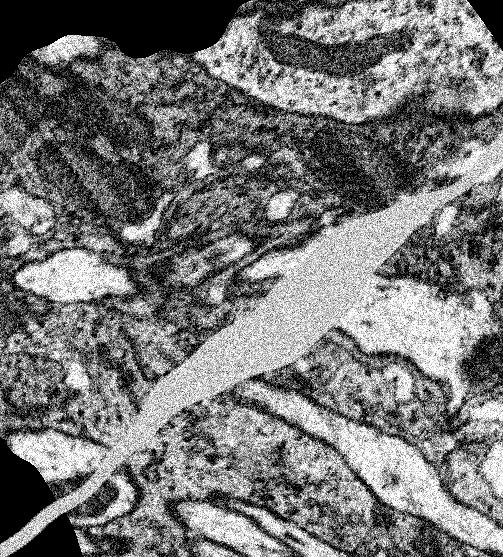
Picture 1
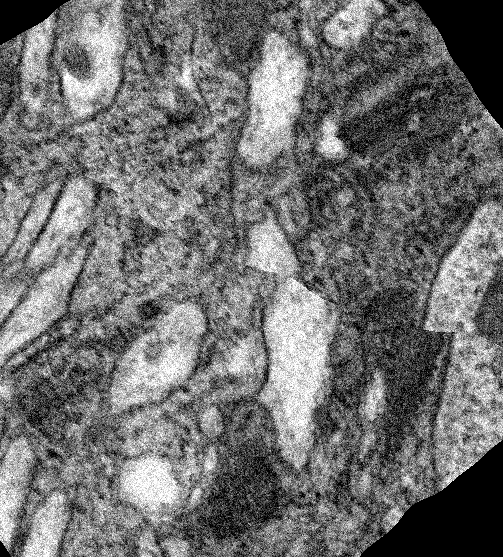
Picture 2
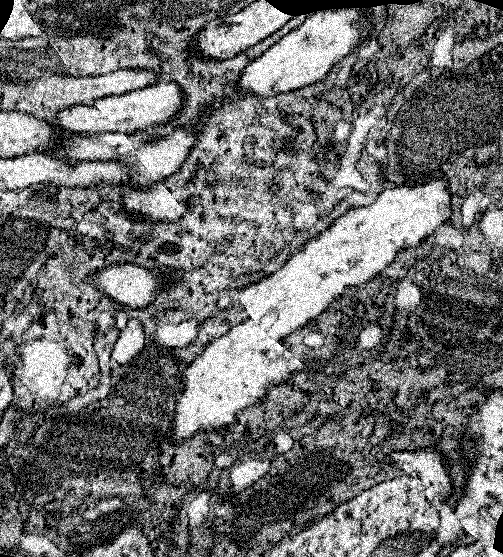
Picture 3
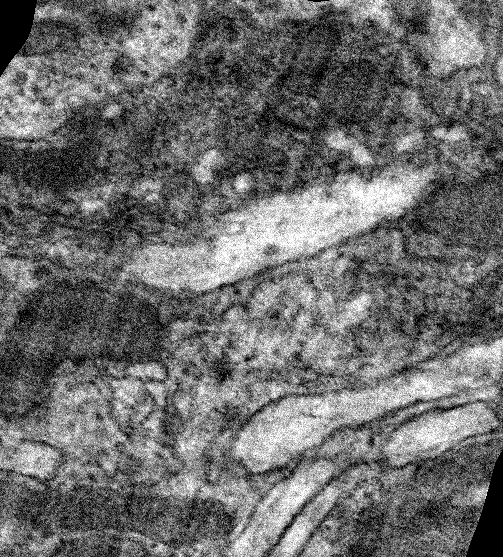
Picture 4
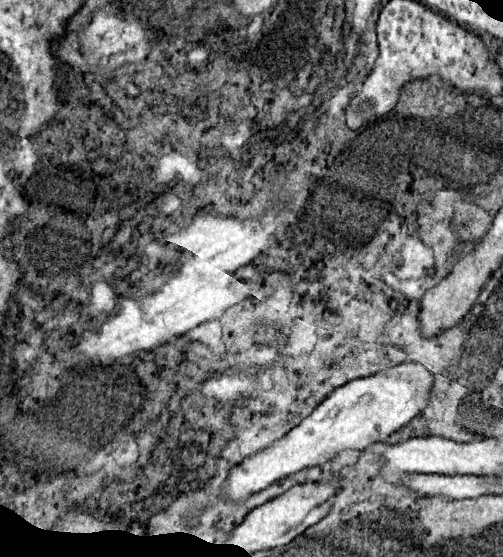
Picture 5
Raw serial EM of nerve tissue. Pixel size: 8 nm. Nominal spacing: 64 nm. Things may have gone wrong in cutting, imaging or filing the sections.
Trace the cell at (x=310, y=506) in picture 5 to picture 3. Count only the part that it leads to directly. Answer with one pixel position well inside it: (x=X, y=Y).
(x=222, y=37)

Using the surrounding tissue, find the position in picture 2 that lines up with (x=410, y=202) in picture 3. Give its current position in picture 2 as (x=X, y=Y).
(x=266, y=86)

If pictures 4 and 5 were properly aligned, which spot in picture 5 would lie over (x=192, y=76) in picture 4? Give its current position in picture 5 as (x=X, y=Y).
(x=118, y=95)

